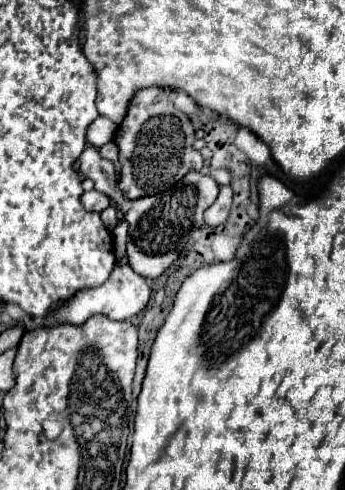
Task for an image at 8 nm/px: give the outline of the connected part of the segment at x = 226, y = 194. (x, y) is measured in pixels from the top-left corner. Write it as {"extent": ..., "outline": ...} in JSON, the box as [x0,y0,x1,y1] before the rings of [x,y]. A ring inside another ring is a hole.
{"extent":[206,185,232,227],"outline":[[[226,185],[226,187],[220,187],[218,199],[214,201],[212,209],[206,211],[206,223],[210,227],[224,225],[228,221],[228,217],[230,217],[230,209],[232,209],[232,187]]]}

